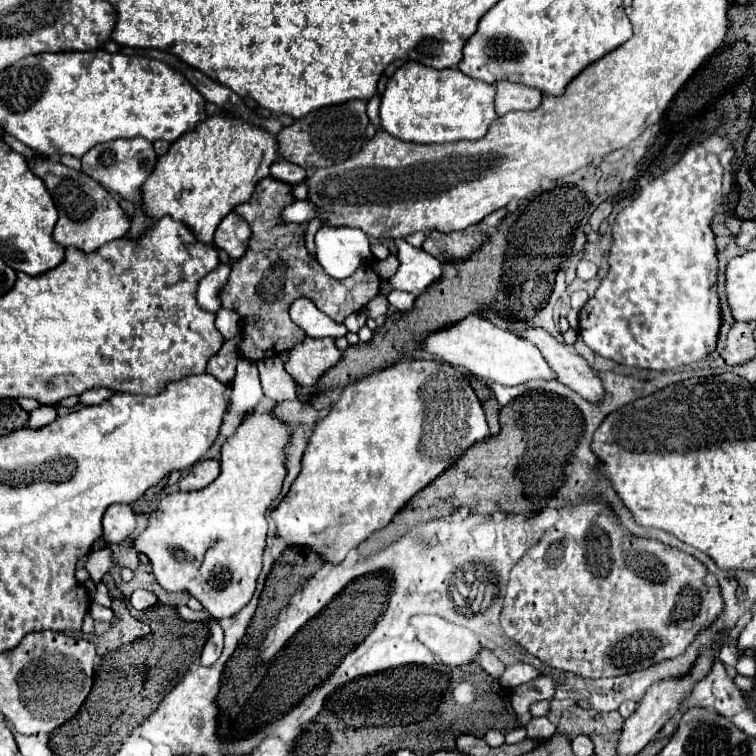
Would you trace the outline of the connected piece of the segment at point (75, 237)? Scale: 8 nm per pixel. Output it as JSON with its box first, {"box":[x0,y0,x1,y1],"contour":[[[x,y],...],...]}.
{"box":[30,160,130,252],"contour":[[[34,160],[30,162],[30,168],[44,180],[50,196],[54,198],[60,218],[56,222],[52,238],[56,238],[62,248],[74,246],[84,252],[96,252],[100,246],[118,240],[128,232],[130,220],[124,210],[96,180],[86,176],[84,172],[76,172],[72,168],[66,168],[62,162],[52,160]]]}

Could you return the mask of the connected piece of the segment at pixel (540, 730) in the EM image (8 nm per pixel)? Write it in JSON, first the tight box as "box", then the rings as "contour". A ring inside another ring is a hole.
{"box":[526,718,556,740],"contour":[[[532,718],[528,724],[526,724],[526,732],[528,732],[528,738],[530,740],[548,740],[552,738],[552,734],[556,732],[556,726],[548,720],[548,718]]]}

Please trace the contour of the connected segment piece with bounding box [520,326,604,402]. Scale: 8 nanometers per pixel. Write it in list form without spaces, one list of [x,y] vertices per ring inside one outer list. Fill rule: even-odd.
[[[534,326],[522,330],[520,338],[540,348],[544,360],[556,372],[556,380],[560,380],[562,384],[566,384],[586,400],[598,402],[602,398],[604,390],[600,384],[600,378],[594,374],[588,362],[578,352],[574,352],[572,346],[560,344],[544,328],[534,328]]]

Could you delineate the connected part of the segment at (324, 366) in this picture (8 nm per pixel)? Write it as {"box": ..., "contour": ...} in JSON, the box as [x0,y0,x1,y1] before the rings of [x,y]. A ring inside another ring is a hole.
{"box":[286,338,342,386],"contour":[[[304,338],[298,346],[294,346],[288,352],[288,360],[286,360],[286,372],[300,384],[300,386],[314,386],[320,376],[332,368],[338,360],[340,360],[342,352],[340,348],[334,344],[334,338]]]}

